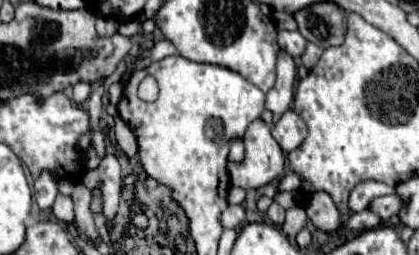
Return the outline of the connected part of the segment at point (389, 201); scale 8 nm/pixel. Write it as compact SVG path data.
M395 193L393 195L383 195L383 197L377 197L373 199L373 203L369 203L367 209L371 211L377 211L377 215L381 215L383 221L387 221L389 217L397 215L397 211L403 207L403 201L401 197L397 197Z

